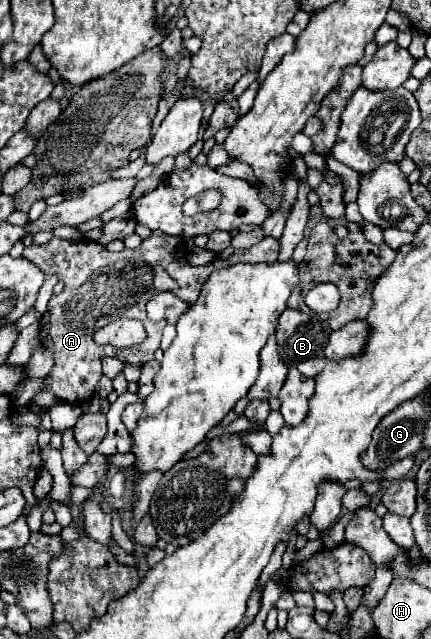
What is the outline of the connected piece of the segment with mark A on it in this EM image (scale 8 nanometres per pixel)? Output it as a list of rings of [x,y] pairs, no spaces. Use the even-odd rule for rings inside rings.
[[[153,231],[147,239],[143,239],[141,247],[125,249],[121,253],[109,253],[105,247],[99,247],[93,241],[69,243],[67,239],[53,237],[45,245],[25,247],[23,257],[33,261],[43,273],[59,275],[65,283],[61,295],[51,297],[45,315],[41,317],[41,343],[55,357],[55,367],[47,375],[47,385],[43,391],[49,391],[71,405],[83,405],[93,397],[95,387],[101,379],[101,357],[111,355],[119,357],[123,363],[145,365],[153,359],[153,353],[159,349],[161,331],[165,323],[153,323],[147,319],[145,305],[147,301],[163,291],[173,291],[185,303],[195,303],[199,291],[211,271],[231,267],[231,263],[275,263],[279,255],[279,241],[273,237],[265,237],[261,243],[251,249],[237,249],[231,257],[213,261],[205,267],[193,267],[187,261],[187,249],[183,239],[175,239],[171,235],[163,235],[161,231]],[[115,319],[145,319],[147,339],[135,347],[111,347],[97,345],[93,341],[93,333]]]

